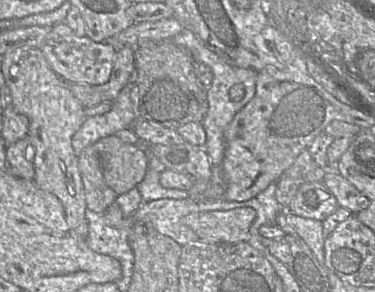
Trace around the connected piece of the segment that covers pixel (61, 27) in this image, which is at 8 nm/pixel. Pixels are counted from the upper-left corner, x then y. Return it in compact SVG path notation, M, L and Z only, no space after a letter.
M60 22L51 27L39 48L51 69L67 83L102 85L110 79L118 47L95 42L86 35L78 36L65 22Z

